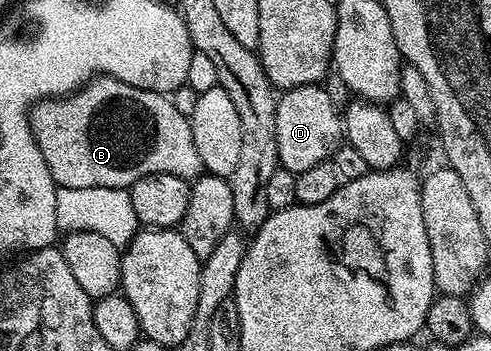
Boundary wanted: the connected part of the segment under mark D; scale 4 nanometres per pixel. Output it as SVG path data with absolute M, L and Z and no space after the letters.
M322 84L302 85L284 89L278 94L277 107L277 155L282 168L296 174L317 167L317 163L330 161L331 156L344 144L343 119L341 111L333 107L333 99Z

